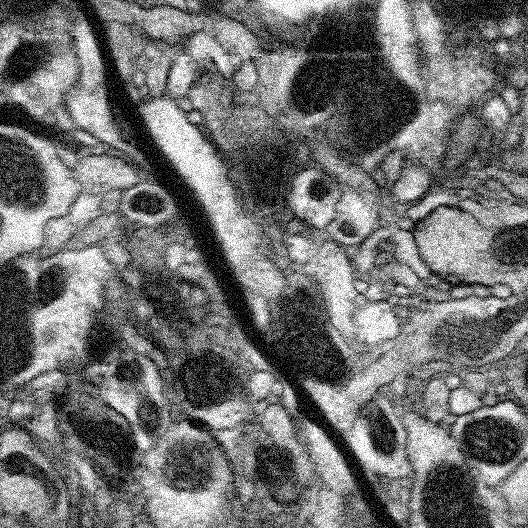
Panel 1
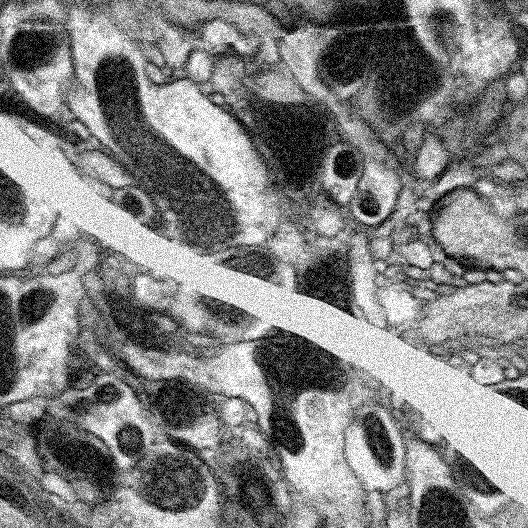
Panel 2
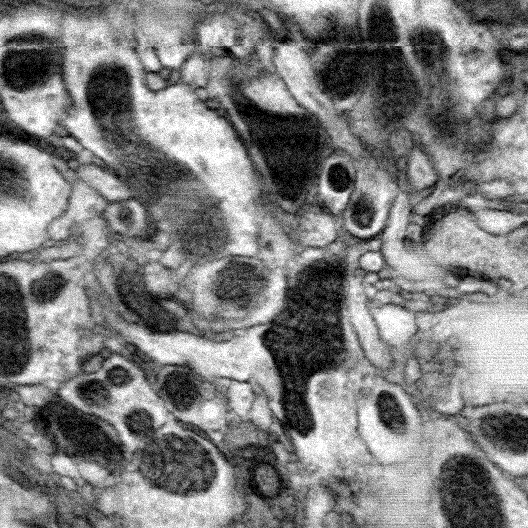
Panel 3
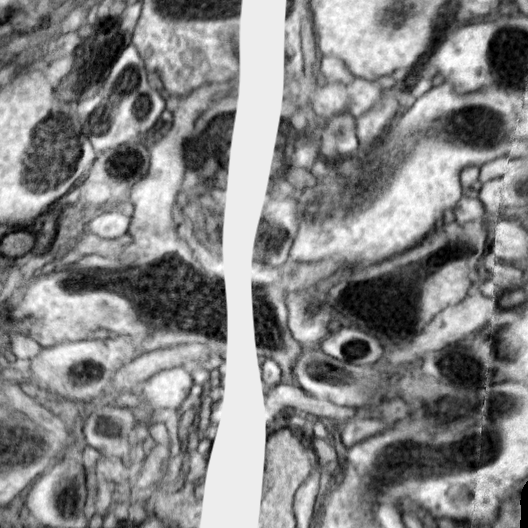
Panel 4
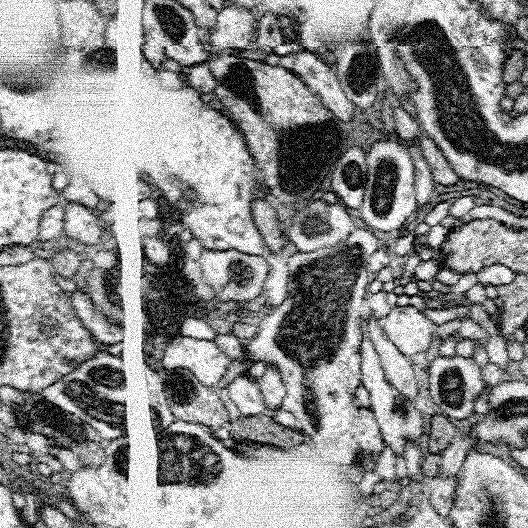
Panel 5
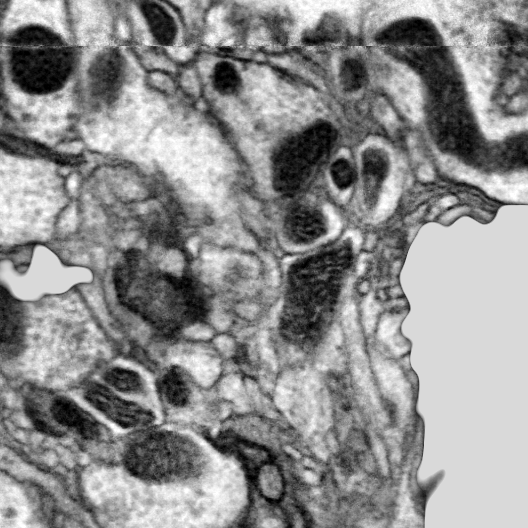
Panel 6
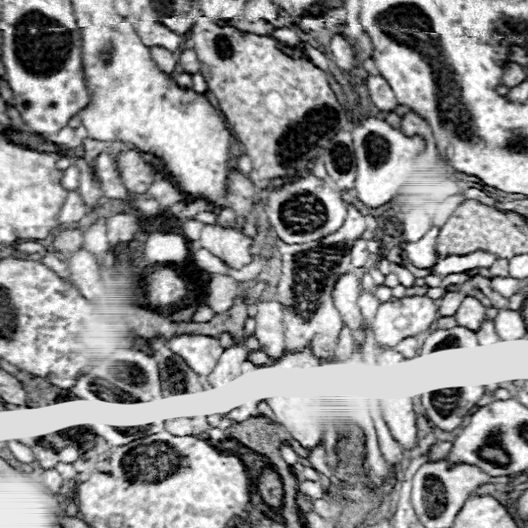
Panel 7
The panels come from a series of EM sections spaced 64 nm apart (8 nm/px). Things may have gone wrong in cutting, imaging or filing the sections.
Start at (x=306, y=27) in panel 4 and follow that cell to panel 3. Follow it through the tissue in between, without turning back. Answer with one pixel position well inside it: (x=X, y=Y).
(x=55, y=253)

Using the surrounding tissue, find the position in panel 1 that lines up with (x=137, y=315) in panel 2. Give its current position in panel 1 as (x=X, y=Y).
(x=168, y=286)

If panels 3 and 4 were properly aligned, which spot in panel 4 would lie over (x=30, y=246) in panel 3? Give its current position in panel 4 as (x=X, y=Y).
(x=317, y=34)

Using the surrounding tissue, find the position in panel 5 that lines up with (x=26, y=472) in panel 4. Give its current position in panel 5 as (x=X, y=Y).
(x=511, y=478)

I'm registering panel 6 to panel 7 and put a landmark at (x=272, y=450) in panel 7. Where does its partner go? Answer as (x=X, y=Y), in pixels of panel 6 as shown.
(x=272, y=441)

